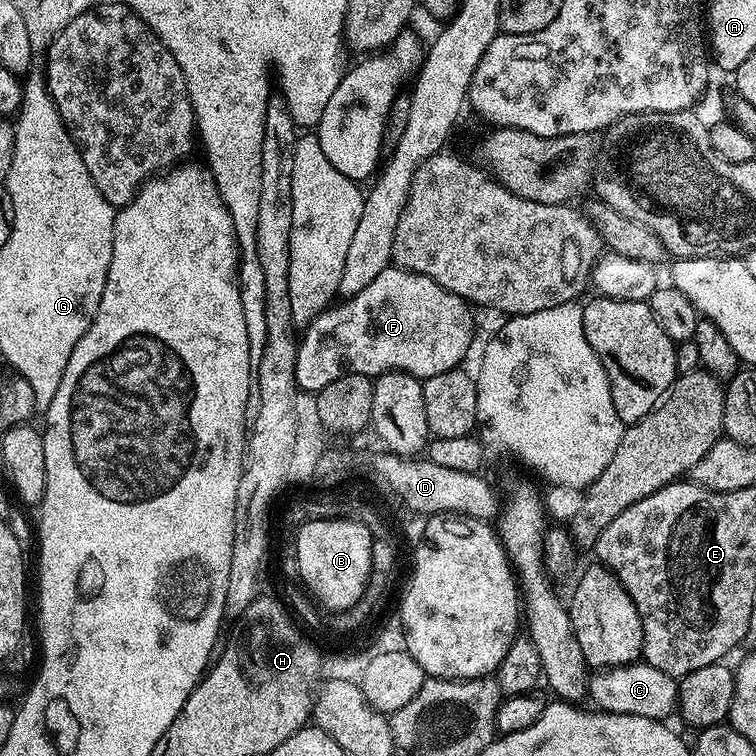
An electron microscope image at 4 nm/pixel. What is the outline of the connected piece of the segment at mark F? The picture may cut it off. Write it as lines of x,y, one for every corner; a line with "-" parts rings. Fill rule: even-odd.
389,266
386,270
382,270
382,274
378,274
378,278
374,278
374,282
370,282
370,286
366,286
366,290
358,290
358,294
354,294
353,296
349,296
329,305
303,329
296,351
296,385
301,391
317,393
328,386
330,382
334,382
335,379
354,372
373,378
381,376
383,372
409,372
411,376
415,376
417,380
423,382
430,378
434,378
434,374
442,374
443,372
449,372
451,368
459,368
465,363
463,361
464,355
467,354
468,347
472,344
471,311
473,312
473,309
470,307
467,300
463,300
458,294
447,292
445,288
438,286
438,282
434,282
422,274
407,272
405,268

